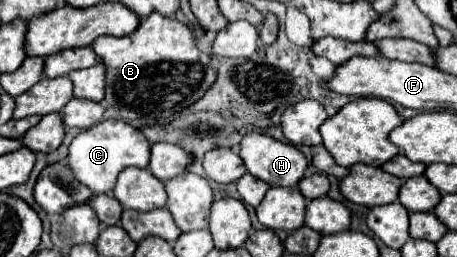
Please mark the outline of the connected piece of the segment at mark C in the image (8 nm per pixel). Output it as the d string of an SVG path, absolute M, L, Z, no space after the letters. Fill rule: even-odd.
M107 119L107 121L93 125L91 129L79 133L73 139L73 143L69 147L69 167L73 169L75 177L83 185L87 185L93 193L105 193L115 187L117 175L125 167L139 167L139 169L147 167L149 149L151 149L151 143L139 129L127 125L125 121L119 121L119 119Z

